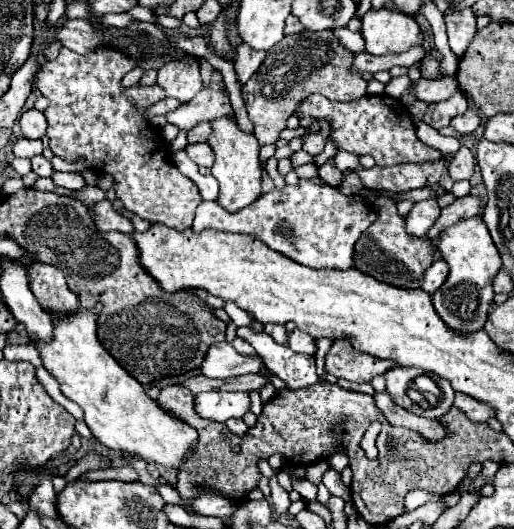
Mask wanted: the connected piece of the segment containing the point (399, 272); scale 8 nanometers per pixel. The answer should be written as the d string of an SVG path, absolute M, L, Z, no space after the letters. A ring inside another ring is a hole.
M389 198L375 200L375 214L377 220L363 232L363 236L357 240L355 248L355 268L393 286L403 288L419 288L423 272L433 264L433 244L431 240L413 238L405 232L405 220L399 218L395 202Z

